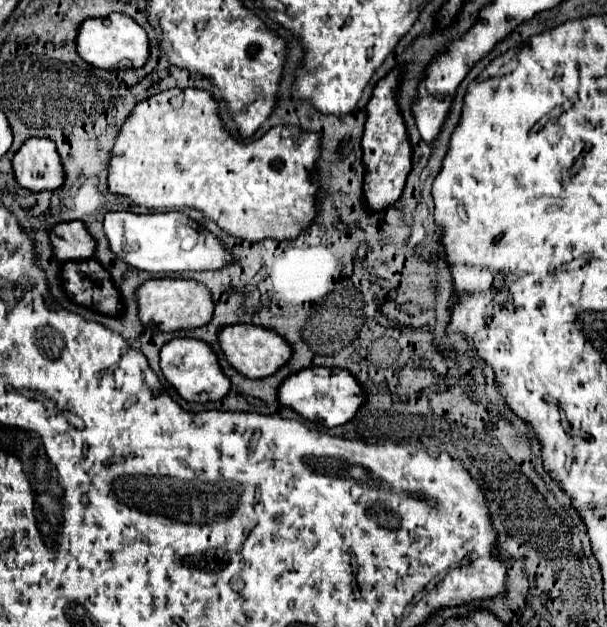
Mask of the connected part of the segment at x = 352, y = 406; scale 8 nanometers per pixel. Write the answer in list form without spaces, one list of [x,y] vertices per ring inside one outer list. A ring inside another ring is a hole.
[[[309,367],[301,369],[293,375],[289,375],[279,387],[277,387],[277,399],[279,405],[285,409],[295,411],[309,423],[321,425],[321,427],[339,427],[353,419],[361,403],[365,403],[365,395],[361,391],[361,385],[353,379],[353,375],[347,369],[329,369],[329,367]]]

